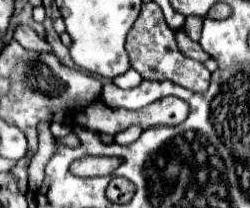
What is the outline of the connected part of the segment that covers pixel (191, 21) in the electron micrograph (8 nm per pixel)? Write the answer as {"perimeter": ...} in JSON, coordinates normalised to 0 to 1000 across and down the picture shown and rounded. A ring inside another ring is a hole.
{"perimeter":[[[748,77],[740,87],[740,163],[756,163],[756,183],[772,192],[772,202],[788,202],[796,183],[804,183],[804,87],[788,87],[788,77]]]}

